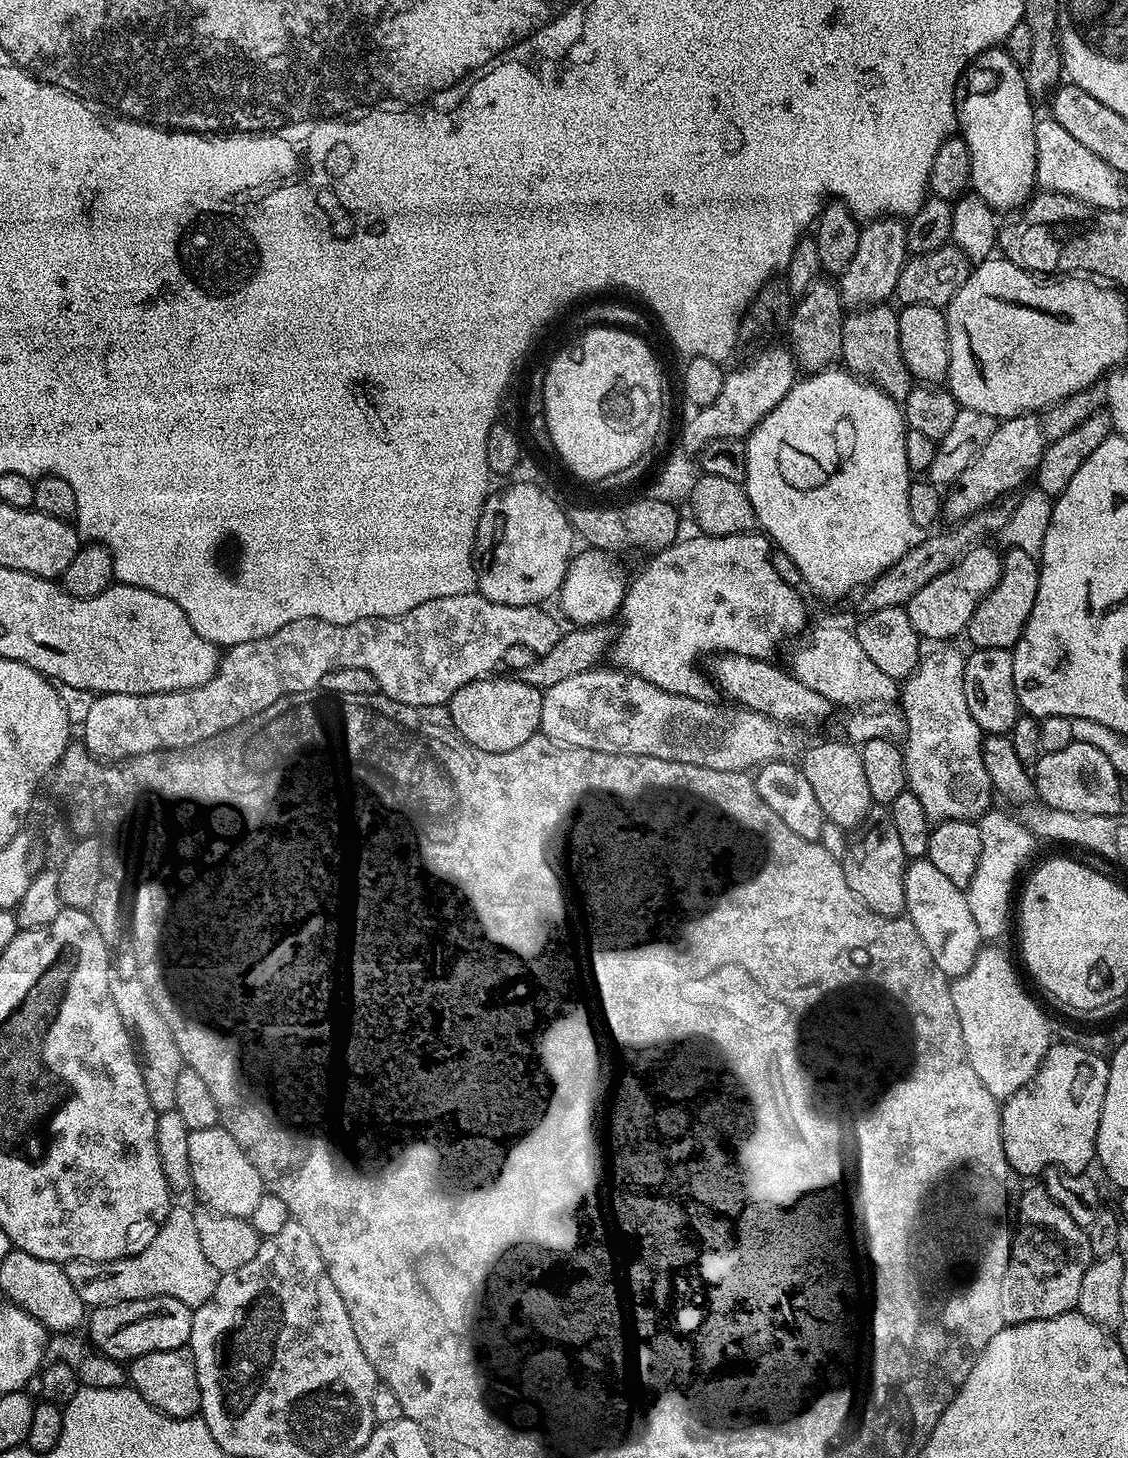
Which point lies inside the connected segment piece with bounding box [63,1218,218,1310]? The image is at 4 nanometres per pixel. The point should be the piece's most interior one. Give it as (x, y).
(174, 1267)

